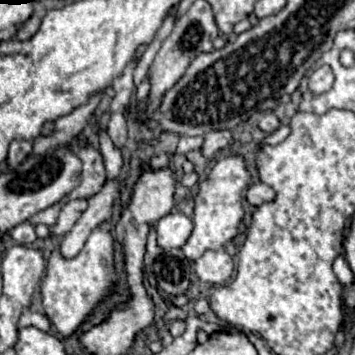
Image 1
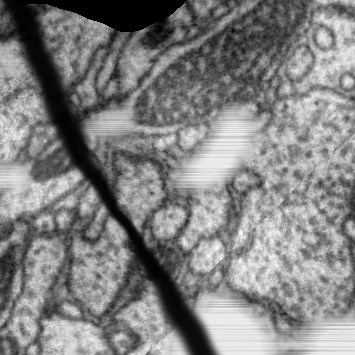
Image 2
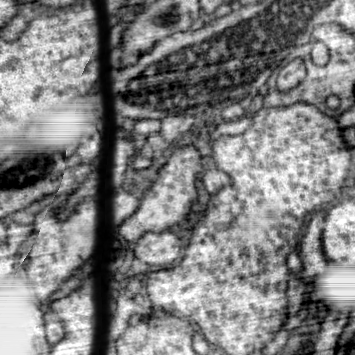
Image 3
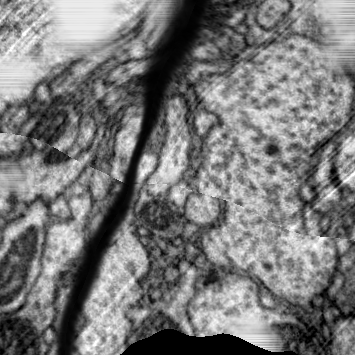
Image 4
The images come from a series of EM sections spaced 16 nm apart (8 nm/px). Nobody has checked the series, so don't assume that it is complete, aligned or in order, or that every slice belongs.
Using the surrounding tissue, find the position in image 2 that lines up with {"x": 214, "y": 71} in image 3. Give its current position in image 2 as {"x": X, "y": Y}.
{"x": 218, "y": 73}

